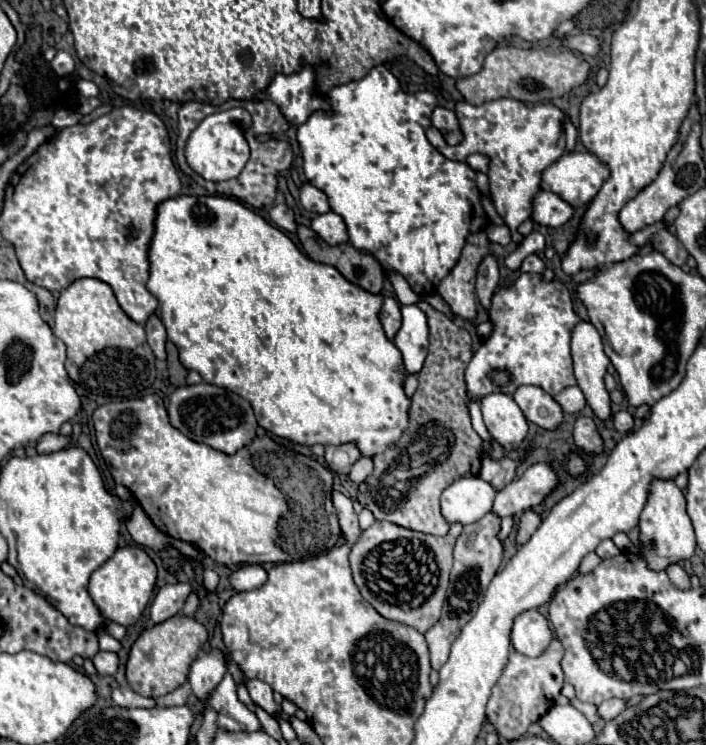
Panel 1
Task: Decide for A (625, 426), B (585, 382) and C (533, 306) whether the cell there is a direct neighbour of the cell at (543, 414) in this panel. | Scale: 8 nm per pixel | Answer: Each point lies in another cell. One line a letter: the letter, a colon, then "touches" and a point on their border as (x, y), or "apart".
A: apart
B: apart
C: touches (534, 385)

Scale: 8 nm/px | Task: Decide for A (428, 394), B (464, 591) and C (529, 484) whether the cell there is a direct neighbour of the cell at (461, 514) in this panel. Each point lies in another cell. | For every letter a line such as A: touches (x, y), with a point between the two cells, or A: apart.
A: touches (444, 490)
B: touches (477, 519)
C: touches (493, 501)

